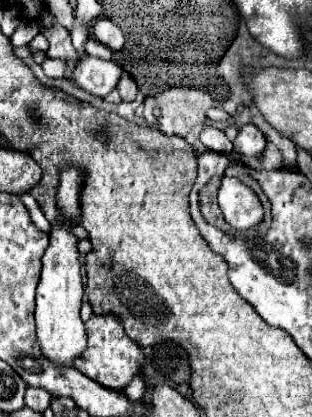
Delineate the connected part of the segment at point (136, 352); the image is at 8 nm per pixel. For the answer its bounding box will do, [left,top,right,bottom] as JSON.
[75,314,145,390]

